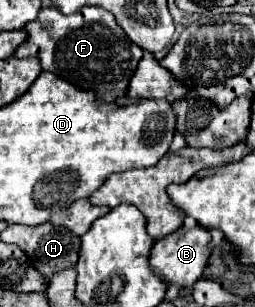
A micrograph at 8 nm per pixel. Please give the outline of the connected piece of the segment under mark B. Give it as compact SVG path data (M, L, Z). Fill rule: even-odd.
M195 226L193 230L189 232L183 232L183 230L177 230L173 232L171 236L165 236L161 240L155 242L153 250L151 250L151 258L149 258L149 264L151 268L163 276L169 284L175 282L179 284L181 288L187 288L187 286L193 286L197 280L201 280L203 276L203 268L207 266L207 260L211 256L211 248L209 248L209 242L211 242L211 232L203 226Z

